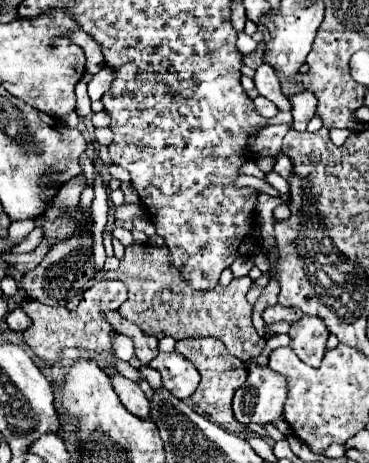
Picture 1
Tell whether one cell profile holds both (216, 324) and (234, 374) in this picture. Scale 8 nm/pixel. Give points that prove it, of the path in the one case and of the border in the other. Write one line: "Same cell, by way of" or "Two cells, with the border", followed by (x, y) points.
Two cells, with the border (177, 341), (196, 338), (216, 338), (236, 358), (247, 363)

